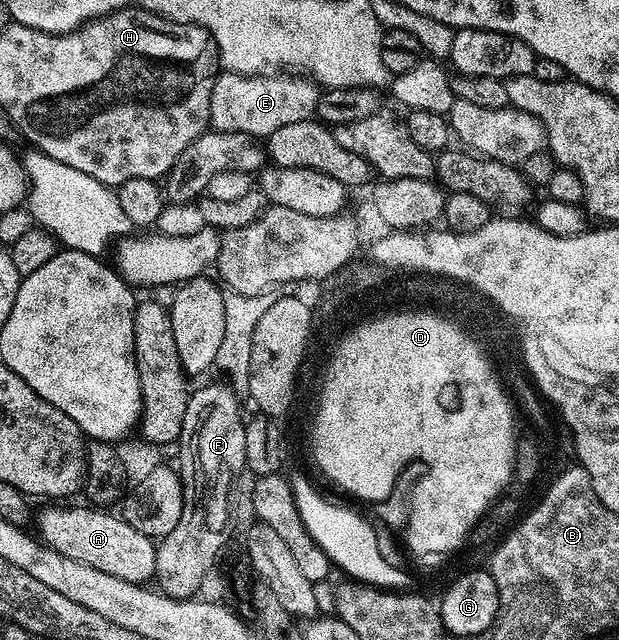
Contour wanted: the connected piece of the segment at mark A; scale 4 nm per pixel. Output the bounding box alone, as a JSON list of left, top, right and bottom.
[36,506,157,584]

